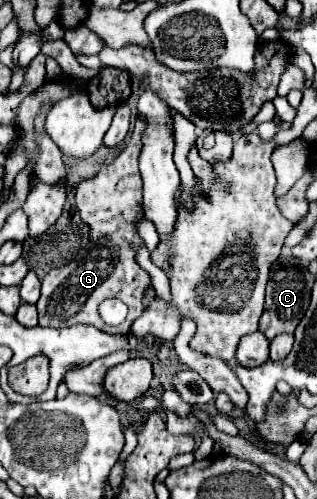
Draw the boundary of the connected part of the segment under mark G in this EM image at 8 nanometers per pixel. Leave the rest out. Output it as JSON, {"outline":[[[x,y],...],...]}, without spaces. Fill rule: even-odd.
{"outline":[[[138,114],[132,138],[130,138],[128,146],[122,150],[122,154],[112,164],[102,168],[94,178],[82,180],[78,184],[78,188],[76,188],[76,206],[78,206],[80,218],[90,226],[90,234],[96,234],[96,236],[90,236],[88,246],[84,248],[84,252],[78,252],[76,256],[72,256],[72,260],[68,260],[66,266],[54,268],[42,278],[42,296],[36,304],[38,314],[40,314],[40,326],[66,328],[66,326],[72,326],[72,324],[92,324],[92,326],[96,326],[104,332],[110,332],[110,334],[124,334],[124,332],[128,334],[132,322],[144,312],[142,298],[144,298],[146,288],[150,286],[150,274],[136,262],[136,252],[144,244],[144,240],[140,238],[140,234],[136,230],[136,220],[144,212],[142,210],[142,180],[140,180],[138,156],[140,156],[140,150],[142,150],[142,132],[144,132],[146,124],[148,124],[148,120],[142,114]],[[104,298],[118,298],[130,308],[130,314],[124,320],[124,324],[120,324],[120,326],[106,326],[104,324],[104,320],[98,314],[98,304]]]}

